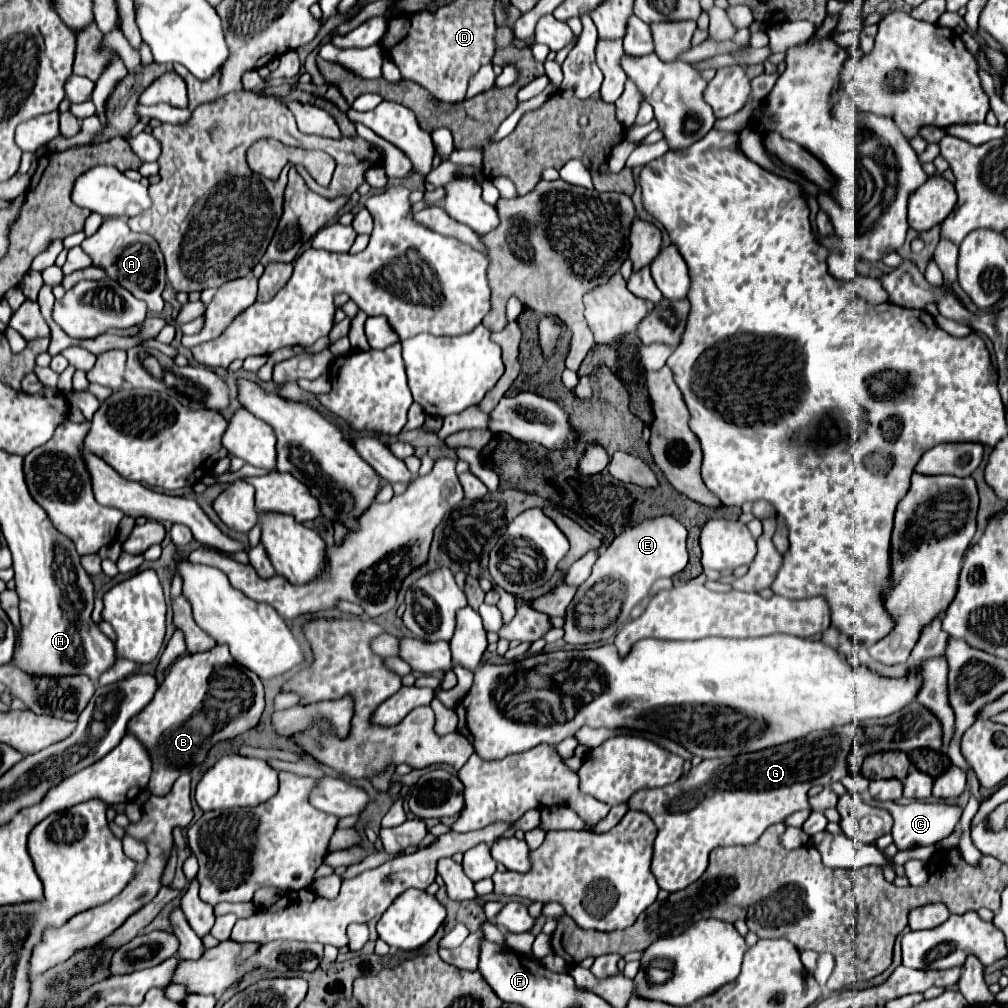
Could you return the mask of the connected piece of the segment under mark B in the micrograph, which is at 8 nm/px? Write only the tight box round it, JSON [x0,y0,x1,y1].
[128,645,264,795]

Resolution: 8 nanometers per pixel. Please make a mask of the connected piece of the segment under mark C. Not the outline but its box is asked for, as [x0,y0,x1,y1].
[880,801,962,849]

